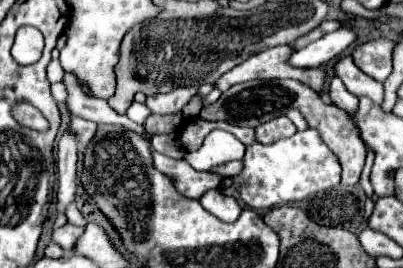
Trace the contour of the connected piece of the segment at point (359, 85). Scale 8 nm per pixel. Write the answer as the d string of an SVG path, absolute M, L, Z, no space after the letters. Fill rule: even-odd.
M352 56L342 58L336 64L336 76L344 82L346 90L354 96L368 96L374 104L382 104L384 100L384 88L380 82L372 80L370 76L366 76L354 62Z

